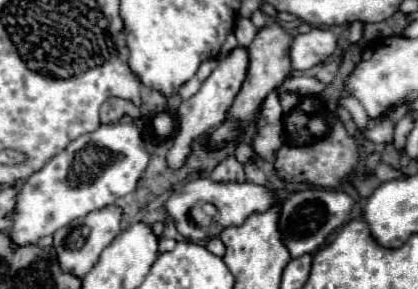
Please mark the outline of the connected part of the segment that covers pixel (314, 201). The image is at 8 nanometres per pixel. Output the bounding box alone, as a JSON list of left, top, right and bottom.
[279,187,353,259]

